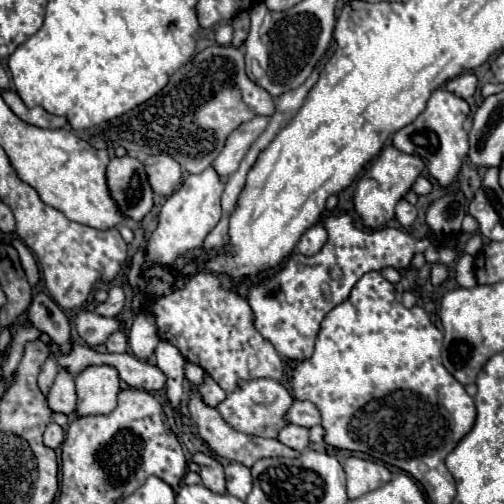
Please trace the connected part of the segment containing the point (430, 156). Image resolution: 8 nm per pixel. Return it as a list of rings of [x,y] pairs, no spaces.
[[[437,89],[437,91],[433,91],[433,95],[429,99],[427,109],[413,123],[409,123],[407,127],[403,127],[401,131],[395,133],[393,145],[403,153],[421,157],[425,161],[431,177],[435,181],[439,181],[441,185],[449,185],[457,177],[461,163],[465,161],[467,151],[469,151],[467,133],[463,129],[467,115],[469,115],[469,103],[465,99],[453,95],[445,89]]]

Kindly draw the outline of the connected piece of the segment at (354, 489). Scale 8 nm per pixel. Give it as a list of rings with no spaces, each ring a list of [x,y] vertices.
[[[351,456],[345,461],[347,473],[347,495],[349,499],[359,499],[365,491],[375,491],[381,483],[389,483],[391,471],[381,462]]]

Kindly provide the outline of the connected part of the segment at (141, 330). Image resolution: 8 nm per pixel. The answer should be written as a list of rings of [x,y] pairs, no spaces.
[[[141,313],[139,317],[135,317],[129,331],[129,345],[135,357],[147,359],[155,351],[157,343],[159,343],[159,337],[157,337],[157,327],[153,317],[149,313]]]

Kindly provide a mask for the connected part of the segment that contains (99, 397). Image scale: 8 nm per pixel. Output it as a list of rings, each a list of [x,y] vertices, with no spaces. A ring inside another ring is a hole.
[[[109,365],[85,367],[81,375],[75,377],[77,385],[77,415],[103,415],[117,407],[119,393],[117,371]]]

